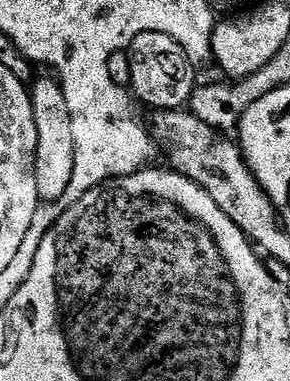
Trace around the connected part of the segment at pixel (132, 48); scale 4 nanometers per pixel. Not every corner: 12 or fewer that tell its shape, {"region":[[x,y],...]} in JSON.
{"region":[[140,33],[131,93],[153,111],[188,106],[195,66],[171,35]]}

